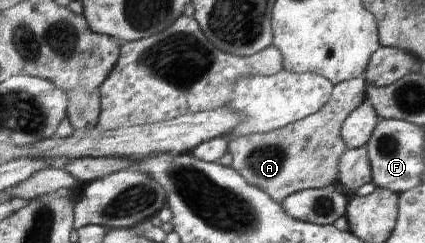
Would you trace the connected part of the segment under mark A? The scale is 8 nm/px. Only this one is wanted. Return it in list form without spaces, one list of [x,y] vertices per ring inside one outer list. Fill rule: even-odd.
[[[364,76],[348,79],[334,85],[331,99],[316,114],[280,130],[229,139],[228,151],[234,156],[231,168],[239,172],[248,184],[262,189],[278,204],[282,204],[290,195],[306,189],[336,185],[339,160],[348,150],[340,131],[351,112],[366,101],[366,88]]]

